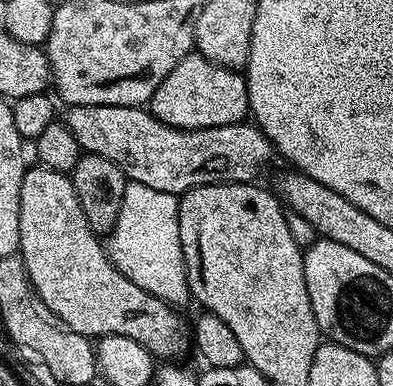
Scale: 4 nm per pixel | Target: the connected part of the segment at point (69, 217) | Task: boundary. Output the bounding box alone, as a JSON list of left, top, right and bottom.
[18,166,190,362]

